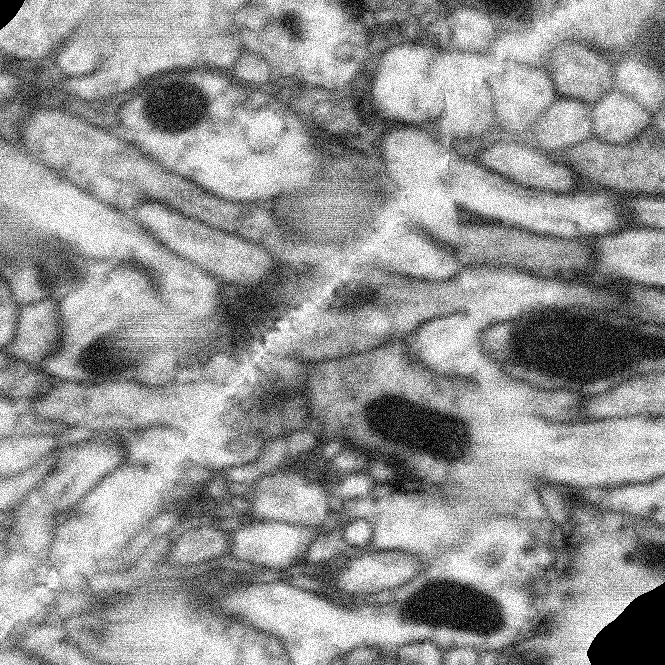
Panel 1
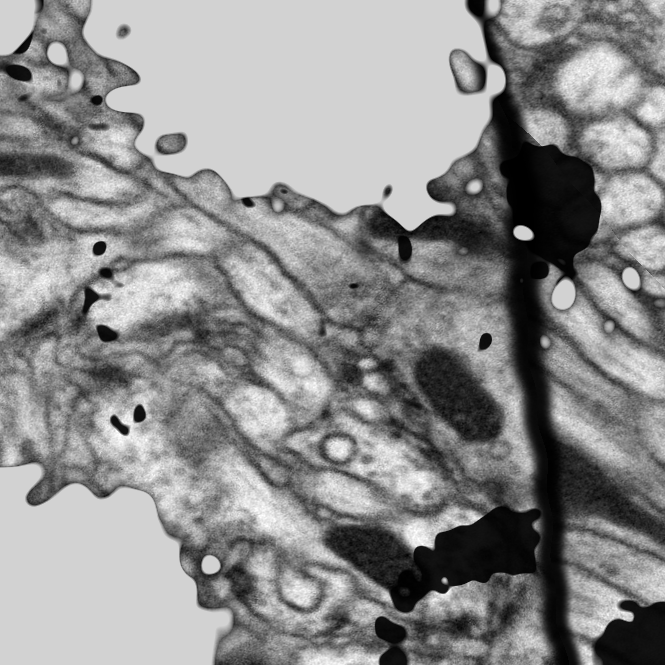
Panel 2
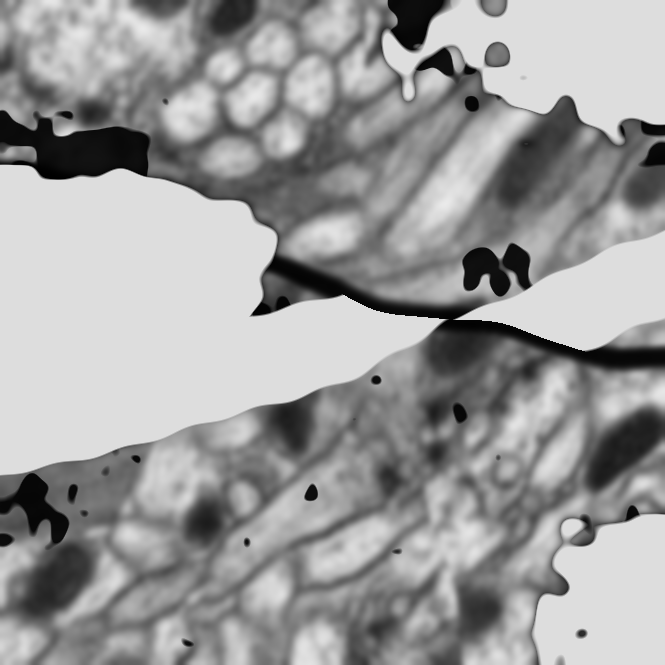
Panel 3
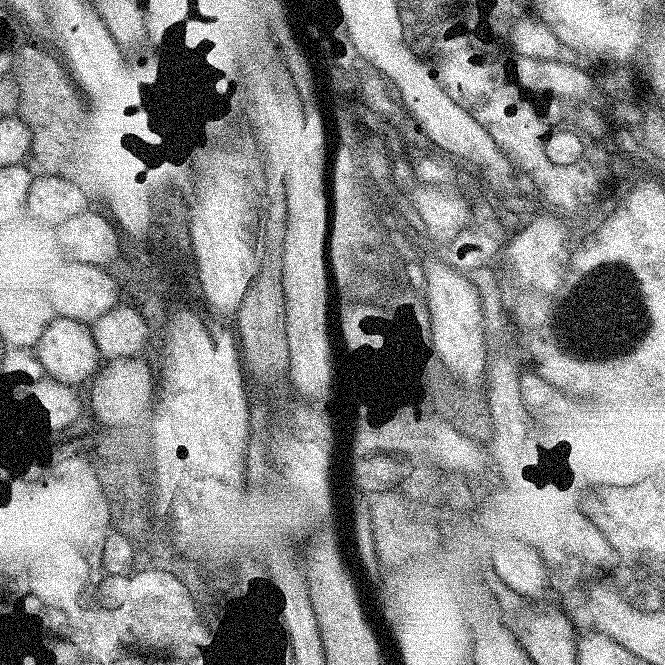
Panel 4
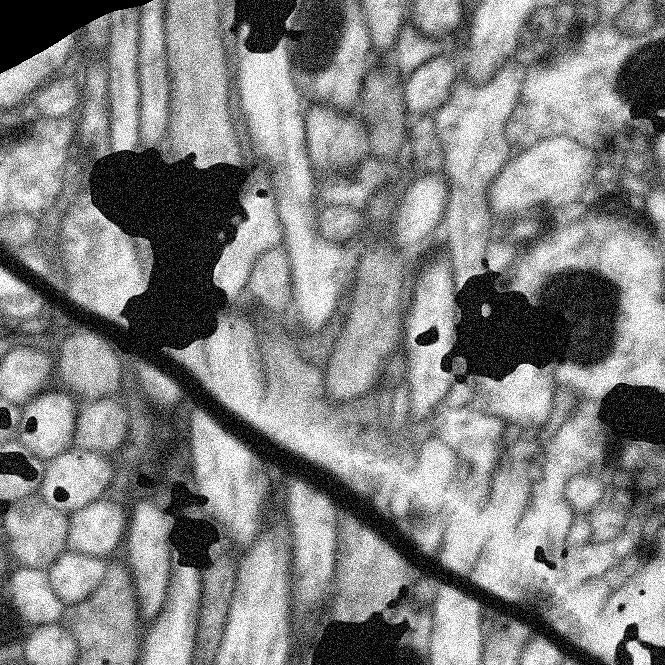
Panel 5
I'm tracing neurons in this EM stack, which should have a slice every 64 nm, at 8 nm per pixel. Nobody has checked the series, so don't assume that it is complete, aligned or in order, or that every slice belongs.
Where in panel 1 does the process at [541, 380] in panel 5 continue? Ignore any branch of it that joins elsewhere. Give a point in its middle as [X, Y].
[273, 545]

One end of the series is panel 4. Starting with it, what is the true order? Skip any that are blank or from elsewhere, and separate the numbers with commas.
4, 5, 3, 2, 1

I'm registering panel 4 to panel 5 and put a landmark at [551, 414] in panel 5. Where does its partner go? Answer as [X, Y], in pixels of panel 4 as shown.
[557, 230]

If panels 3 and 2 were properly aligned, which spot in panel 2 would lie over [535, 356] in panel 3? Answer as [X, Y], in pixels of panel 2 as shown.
[446, 458]

